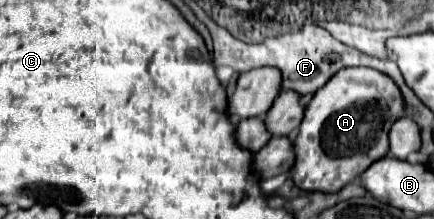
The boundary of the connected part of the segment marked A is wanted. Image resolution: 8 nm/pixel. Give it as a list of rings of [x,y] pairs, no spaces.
[[[343,68],[341,72],[337,72],[337,76],[333,76],[323,88],[313,94],[311,102],[305,108],[299,134],[293,138],[293,184],[305,192],[339,192],[345,184],[349,184],[365,168],[369,168],[373,160],[387,156],[387,132],[393,120],[397,120],[399,116],[403,116],[403,100],[401,92],[397,92],[397,86],[389,80],[389,76],[373,72],[371,68]]]

